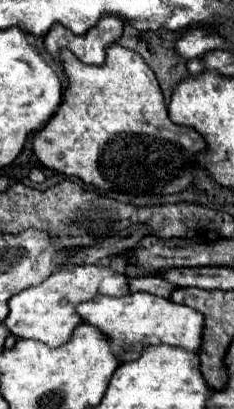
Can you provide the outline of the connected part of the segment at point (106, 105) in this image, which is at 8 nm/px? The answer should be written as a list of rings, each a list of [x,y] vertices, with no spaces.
[[[113,43],[107,47],[105,63],[97,67],[81,63],[65,49],[61,51],[61,67],[67,77],[63,101],[33,139],[33,151],[45,167],[69,177],[79,177],[103,191],[119,189],[129,195],[171,195],[183,191],[193,181],[193,169],[197,165],[195,155],[205,151],[205,141],[193,129],[177,127],[169,121],[155,73],[139,53]]]

